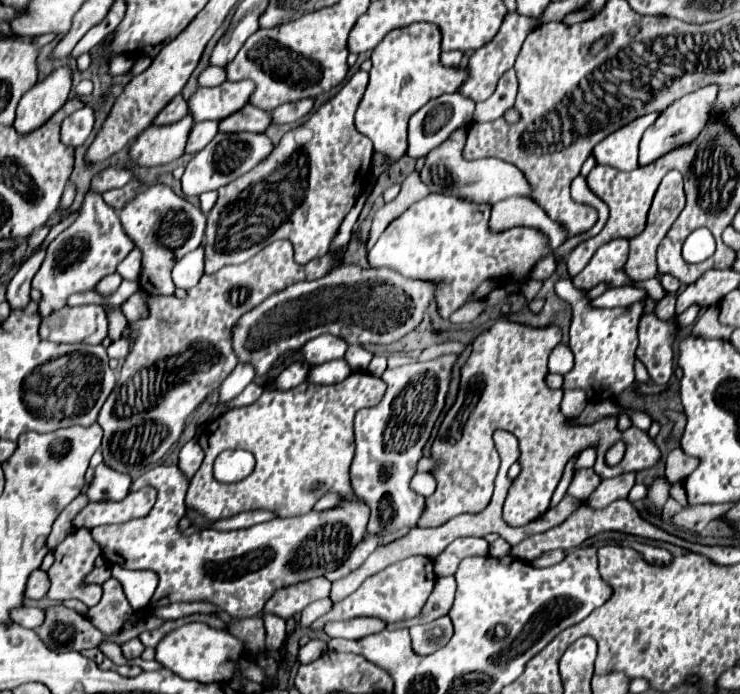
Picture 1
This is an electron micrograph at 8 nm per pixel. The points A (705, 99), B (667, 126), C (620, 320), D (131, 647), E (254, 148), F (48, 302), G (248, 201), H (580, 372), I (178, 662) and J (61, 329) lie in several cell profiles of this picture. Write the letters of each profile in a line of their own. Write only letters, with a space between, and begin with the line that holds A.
A B
C H
D
E
F
G
I
J

